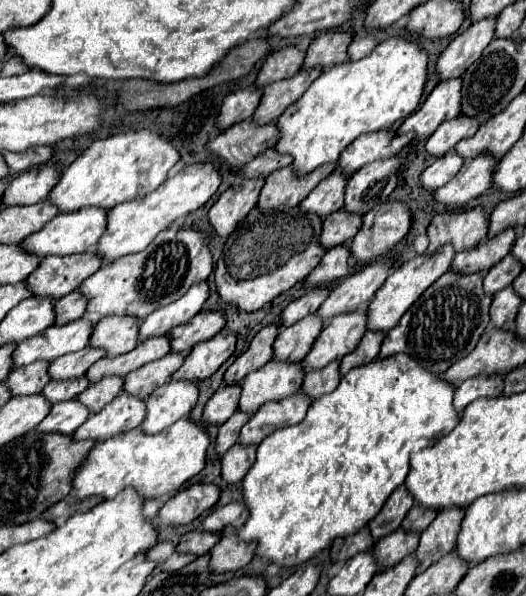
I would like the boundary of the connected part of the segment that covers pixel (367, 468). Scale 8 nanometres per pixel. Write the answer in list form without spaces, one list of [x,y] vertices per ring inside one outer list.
[[[394,354],[388,358],[376,358],[368,364],[352,368],[348,374],[342,376],[342,380],[334,392],[324,394],[316,402],[310,404],[308,414],[300,424],[276,430],[260,442],[256,462],[244,478],[244,502],[250,508],[250,518],[244,524],[244,528],[238,532],[240,540],[248,540],[248,542],[256,540],[258,542],[256,556],[268,556],[270,562],[274,562],[278,566],[296,566],[296,564],[310,560],[314,554],[318,554],[322,548],[326,548],[328,542],[332,542],[336,536],[348,536],[348,534],[354,534],[356,530],[360,530],[360,526],[366,526],[380,512],[386,498],[400,484],[404,484],[408,470],[410,470],[410,452],[414,448],[420,448],[420,446],[424,446],[424,448],[432,446],[440,436],[448,434],[460,422],[460,412],[454,408],[452,398],[454,398],[454,386],[450,382],[442,380],[438,374],[424,370],[416,360],[408,358],[408,354]]]

